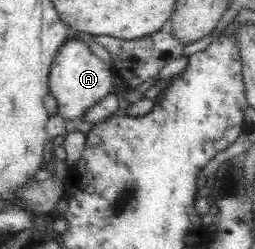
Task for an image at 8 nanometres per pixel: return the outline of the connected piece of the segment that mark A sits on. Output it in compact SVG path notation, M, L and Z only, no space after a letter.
M70 34L54 55L49 72L49 86L58 100L58 114L67 120L80 122L86 110L113 92L113 71L95 55L82 38Z

